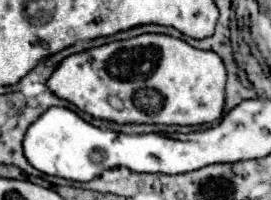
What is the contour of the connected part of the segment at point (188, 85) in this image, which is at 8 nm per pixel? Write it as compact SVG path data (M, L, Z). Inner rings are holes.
M142 34L122 42L110 42L80 54L68 56L50 76L48 88L62 100L76 104L82 112L118 124L178 124L196 126L214 122L224 110L226 68L212 50L198 50L184 40L164 34Z

